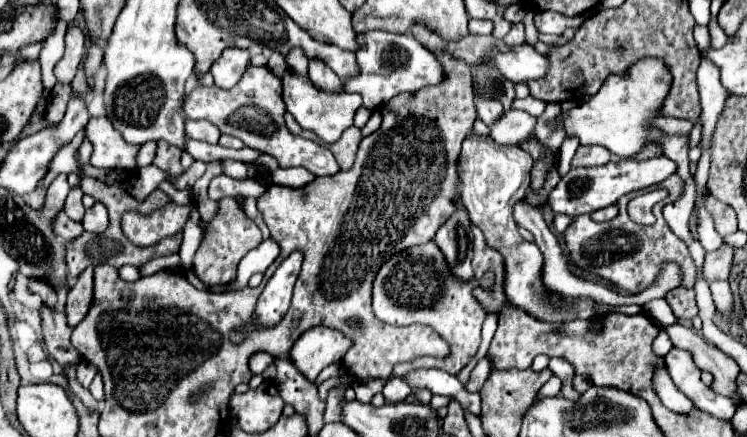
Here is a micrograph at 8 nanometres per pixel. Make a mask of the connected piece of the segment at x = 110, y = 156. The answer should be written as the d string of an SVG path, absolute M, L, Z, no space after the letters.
M90 118L86 126L88 140L94 146L90 158L92 166L102 168L120 168L124 172L136 172L136 156L140 146L128 144L120 132L116 132L108 118Z

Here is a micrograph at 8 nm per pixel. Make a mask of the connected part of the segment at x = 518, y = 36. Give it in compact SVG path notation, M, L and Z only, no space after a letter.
M520 22L520 24L512 24L512 26L510 26L510 32L508 32L506 38L504 38L504 42L510 44L510 46L524 44L524 24L522 24L522 22Z

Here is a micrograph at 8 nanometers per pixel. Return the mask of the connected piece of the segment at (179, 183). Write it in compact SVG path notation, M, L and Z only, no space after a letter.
M196 160L180 178L174 178L174 180L172 180L172 186L174 186L176 190L190 190L190 188L194 186L194 182L204 174L204 170L206 170L204 162Z

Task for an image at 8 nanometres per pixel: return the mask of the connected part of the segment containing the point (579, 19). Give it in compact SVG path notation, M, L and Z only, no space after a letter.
M542 12L534 18L534 24L538 28L538 32L542 34L554 34L554 36L562 36L568 28L580 28L582 22L590 16L590 12L580 14L576 18L564 18L564 14L556 14L556 12Z

